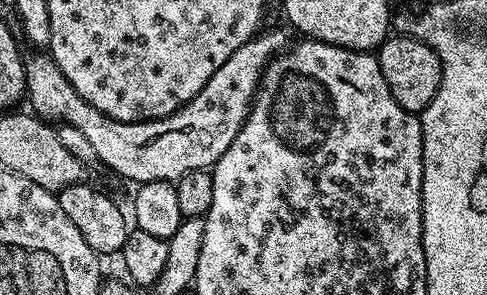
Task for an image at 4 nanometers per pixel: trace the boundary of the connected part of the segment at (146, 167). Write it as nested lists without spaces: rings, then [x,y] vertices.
[[[272,29],[269,33],[263,33],[253,37],[242,47],[238,47],[238,51],[234,51],[234,55],[230,55],[230,59],[226,59],[226,63],[222,63],[222,67],[218,67],[218,71],[214,71],[214,75],[208,80],[206,87],[202,87],[202,91],[198,91],[198,95],[194,95],[192,101],[185,103],[181,109],[174,110],[168,117],[153,117],[151,121],[126,121],[108,117],[90,103],[86,103],[86,99],[82,99],[82,95],[78,95],[78,91],[74,91],[74,87],[68,82],[66,75],[62,75],[62,71],[48,55],[36,57],[33,61],[27,62],[24,71],[26,101],[32,104],[30,109],[35,116],[49,123],[69,125],[75,130],[82,131],[84,138],[87,138],[93,148],[93,158],[97,162],[100,160],[106,168],[113,169],[118,176],[125,177],[126,180],[132,181],[131,183],[146,181],[175,183],[182,175],[186,175],[190,171],[211,170],[216,161],[222,159],[222,155],[226,155],[226,147],[230,147],[230,143],[234,143],[238,131],[246,123],[248,113],[252,109],[252,102],[256,99],[256,91],[260,88],[260,78],[264,76],[264,70],[268,68],[273,57],[281,51],[287,50],[290,45],[287,35],[280,29]]]

